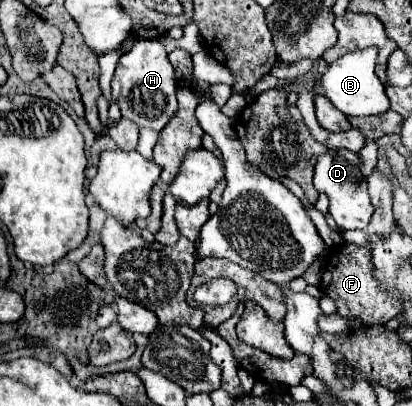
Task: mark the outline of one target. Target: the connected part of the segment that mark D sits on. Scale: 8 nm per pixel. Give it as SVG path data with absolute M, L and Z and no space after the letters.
M330 149L316 163L314 187L320 193L328 195L330 215L342 231L366 229L370 223L370 217L374 213L374 207L372 207L372 203L368 199L368 191L366 191L366 179L362 177L358 165L360 165L358 153L352 153L348 149Z

